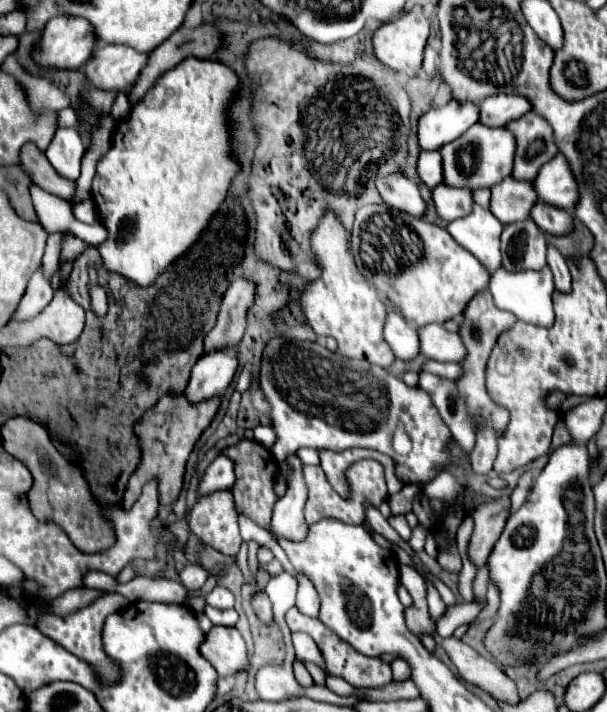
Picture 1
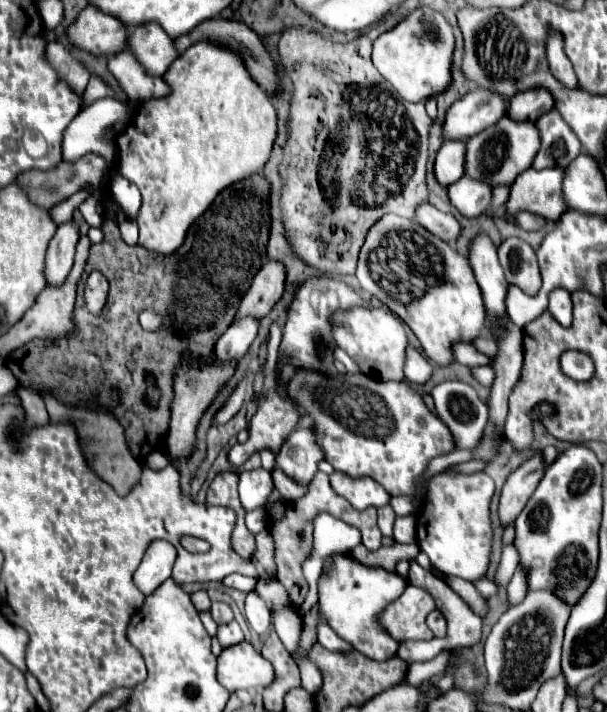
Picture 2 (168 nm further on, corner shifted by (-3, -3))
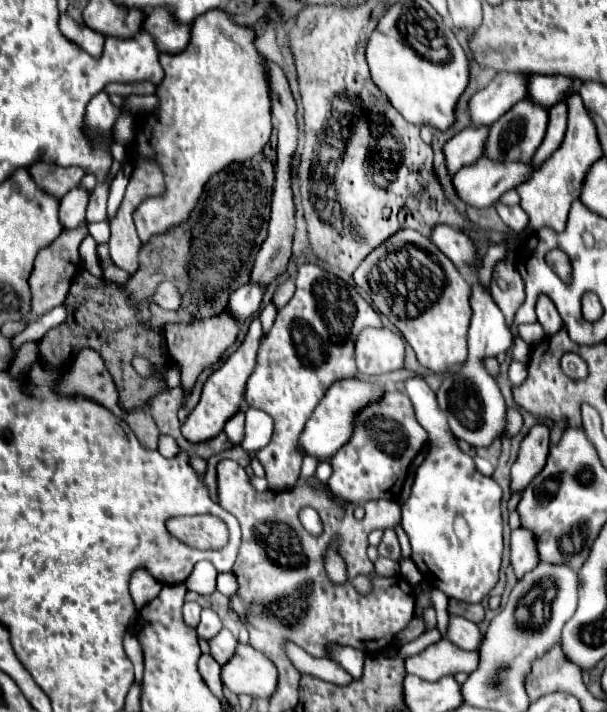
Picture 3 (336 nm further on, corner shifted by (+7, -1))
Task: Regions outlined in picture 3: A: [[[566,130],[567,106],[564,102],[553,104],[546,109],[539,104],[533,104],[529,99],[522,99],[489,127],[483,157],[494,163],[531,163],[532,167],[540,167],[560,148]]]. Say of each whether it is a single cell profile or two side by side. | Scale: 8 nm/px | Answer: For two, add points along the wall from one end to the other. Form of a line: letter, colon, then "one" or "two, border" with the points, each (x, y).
A: two, border (547, 109), (545, 132), (539, 146), (531, 157), (531, 162)

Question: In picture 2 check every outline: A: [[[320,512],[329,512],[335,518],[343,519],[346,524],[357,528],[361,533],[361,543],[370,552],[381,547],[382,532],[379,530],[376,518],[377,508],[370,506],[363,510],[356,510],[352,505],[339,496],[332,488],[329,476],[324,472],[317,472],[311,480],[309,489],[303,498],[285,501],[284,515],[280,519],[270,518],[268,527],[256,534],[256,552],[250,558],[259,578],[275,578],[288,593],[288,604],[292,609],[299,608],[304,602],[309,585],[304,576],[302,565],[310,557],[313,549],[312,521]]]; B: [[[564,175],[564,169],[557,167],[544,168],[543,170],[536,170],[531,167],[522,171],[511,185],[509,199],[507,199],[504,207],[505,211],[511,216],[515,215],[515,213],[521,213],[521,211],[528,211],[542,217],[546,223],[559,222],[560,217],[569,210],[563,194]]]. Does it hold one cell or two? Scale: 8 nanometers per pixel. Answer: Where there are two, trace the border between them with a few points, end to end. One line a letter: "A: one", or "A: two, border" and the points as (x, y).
A: two, border (268, 527), (273, 542), (275, 577)
B: one

